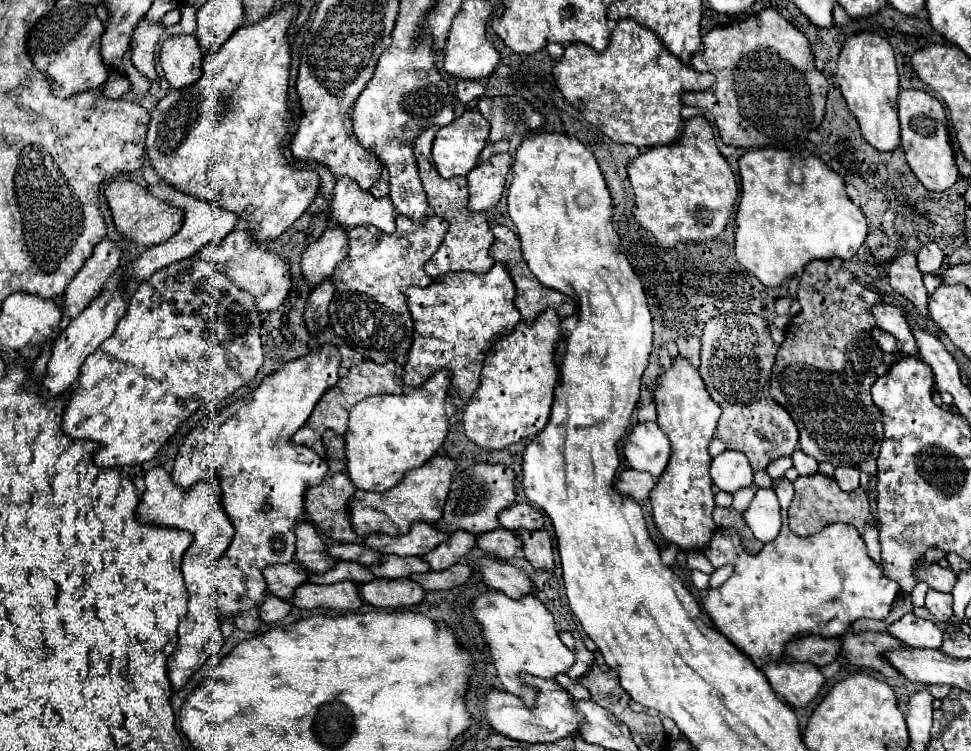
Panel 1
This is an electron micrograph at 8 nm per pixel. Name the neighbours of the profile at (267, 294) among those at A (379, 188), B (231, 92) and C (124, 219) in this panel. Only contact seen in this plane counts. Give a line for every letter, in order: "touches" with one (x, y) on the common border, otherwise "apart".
A: apart
B: touches (254, 239)
C: apart

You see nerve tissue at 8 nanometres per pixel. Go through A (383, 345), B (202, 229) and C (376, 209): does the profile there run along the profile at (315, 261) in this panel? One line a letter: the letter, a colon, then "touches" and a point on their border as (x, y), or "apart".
A: touches (346, 255)
B: apart
C: touches (340, 224)

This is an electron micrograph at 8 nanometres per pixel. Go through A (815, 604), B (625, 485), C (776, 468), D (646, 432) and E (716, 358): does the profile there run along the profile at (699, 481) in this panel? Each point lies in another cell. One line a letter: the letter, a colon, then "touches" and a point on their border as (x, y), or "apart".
A: touches (711, 539)
B: touches (653, 488)
C: apart
D: touches (670, 446)
E: touches (712, 398)

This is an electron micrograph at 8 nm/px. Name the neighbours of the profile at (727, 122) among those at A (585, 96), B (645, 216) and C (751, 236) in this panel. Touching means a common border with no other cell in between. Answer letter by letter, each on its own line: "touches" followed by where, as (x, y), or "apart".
A: touches (699, 90)
B: touches (712, 122)
C: touches (772, 147)

